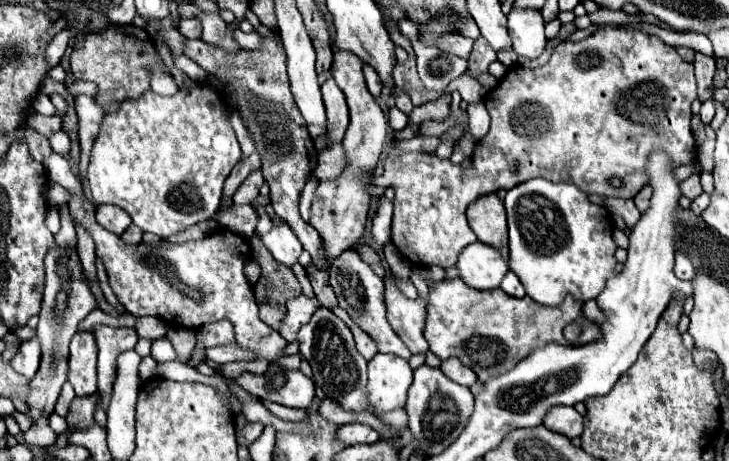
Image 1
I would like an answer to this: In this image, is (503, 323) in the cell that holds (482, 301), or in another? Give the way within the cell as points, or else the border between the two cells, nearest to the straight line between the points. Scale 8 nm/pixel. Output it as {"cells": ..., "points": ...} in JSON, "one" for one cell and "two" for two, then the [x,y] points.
{"cells":"one","points":[[485,318]]}

